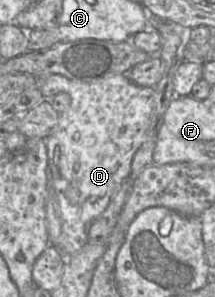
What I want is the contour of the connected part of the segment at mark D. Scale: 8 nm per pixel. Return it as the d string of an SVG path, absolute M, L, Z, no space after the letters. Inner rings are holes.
M51 74L39 79L39 89L44 99L50 99L60 92L68 93L71 98L70 105L59 115L56 127L46 138L46 146L47 176L49 185L56 192L62 221L58 249L65 255L72 256L88 243L88 229L91 223L104 212L122 183L130 178L132 159L143 143L150 125L154 88L137 85L126 74L107 76L93 82Z

